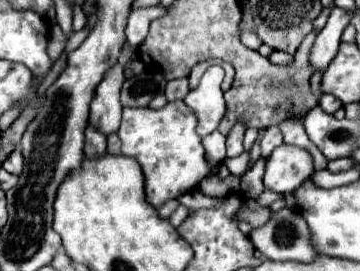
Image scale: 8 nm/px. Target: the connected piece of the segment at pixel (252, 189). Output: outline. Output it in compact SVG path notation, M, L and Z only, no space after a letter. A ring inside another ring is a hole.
M263 157L255 163L253 169L249 169L249 171L241 177L241 193L243 193L247 199L257 199L257 197L263 193L261 175L263 175Z

